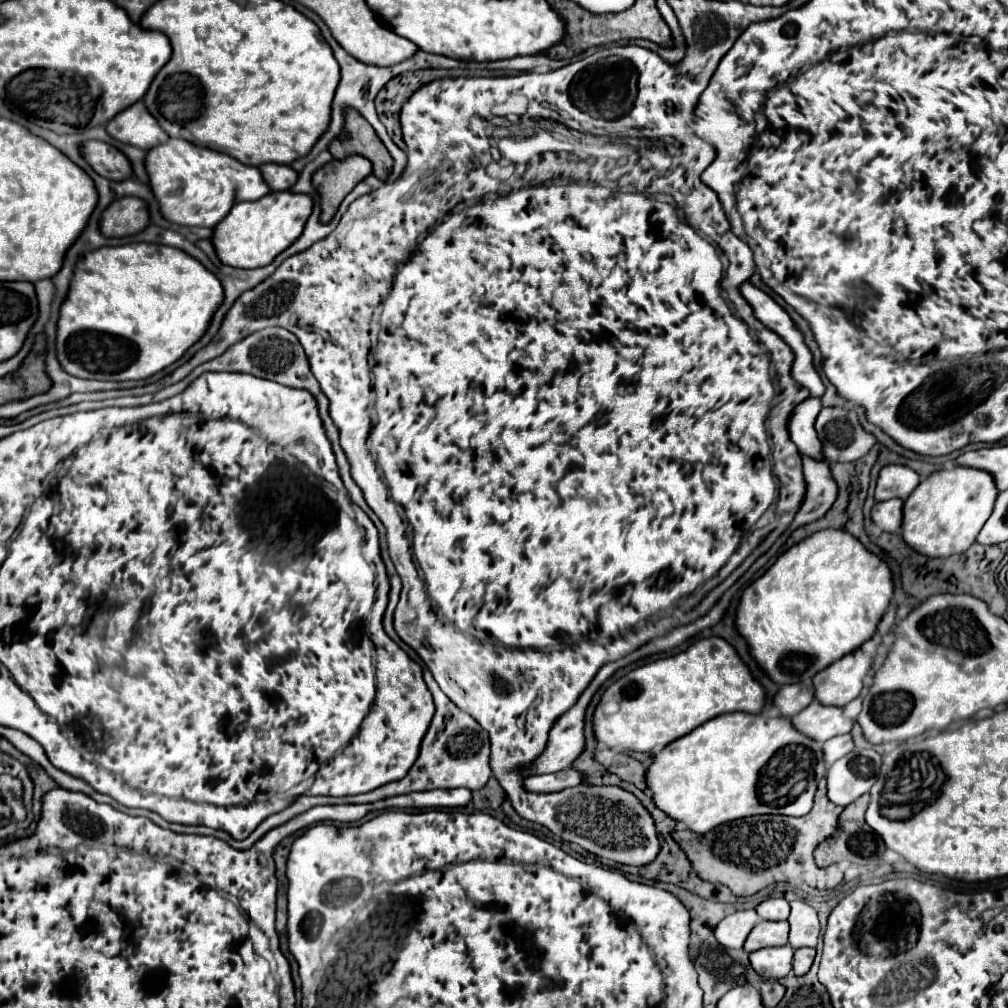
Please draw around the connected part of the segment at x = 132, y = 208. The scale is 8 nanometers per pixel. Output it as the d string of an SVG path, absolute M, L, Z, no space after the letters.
M122 197L110 203L100 217L100 233L106 237L126 237L150 225L146 203L138 197Z

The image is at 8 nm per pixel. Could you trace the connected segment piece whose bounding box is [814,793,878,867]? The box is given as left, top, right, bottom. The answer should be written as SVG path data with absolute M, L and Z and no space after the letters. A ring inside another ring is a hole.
M866 793L862 795L862 799L856 799L842 811L838 819L840 831L834 833L832 839L828 837L824 843L816 847L814 855L816 855L818 867L828 867L840 861L864 865L870 857L876 855L878 835L864 821L868 801L870 801L870 795Z

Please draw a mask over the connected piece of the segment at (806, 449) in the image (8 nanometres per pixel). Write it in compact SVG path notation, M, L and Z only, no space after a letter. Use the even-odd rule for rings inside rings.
M808 397L802 403L798 403L798 407L794 407L794 411L790 411L790 417L786 423L790 439L794 441L798 451L808 457L814 457L814 459L822 459L822 455L820 455L822 443L818 441L818 435L814 431L814 421L816 421L816 415L820 413L820 409L822 409L820 399Z

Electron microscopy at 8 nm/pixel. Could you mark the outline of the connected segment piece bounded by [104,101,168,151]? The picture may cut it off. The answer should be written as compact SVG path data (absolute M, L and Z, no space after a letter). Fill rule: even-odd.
M142 101L130 105L126 111L120 111L110 123L104 125L104 129L112 139L130 143L144 151L168 141L166 131L158 127L156 119L146 111Z

